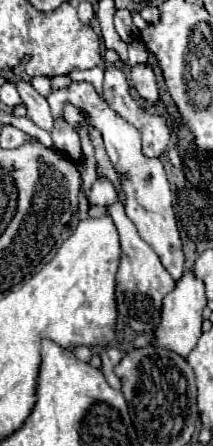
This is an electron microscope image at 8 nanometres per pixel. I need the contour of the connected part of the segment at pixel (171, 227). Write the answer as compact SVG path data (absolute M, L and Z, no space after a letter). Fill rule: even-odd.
M74 81L66 91L54 91L50 97L52 107L60 107L62 103L66 103L66 99L72 101L72 105L80 107L82 111L86 111L90 125L102 133L108 159L114 165L114 171L120 177L120 189L126 195L126 203L124 203L126 215L138 227L140 237L156 251L156 255L160 257L162 265L172 275L172 279L178 281L184 273L184 269L182 269L184 267L184 255L182 255L182 241L180 241L180 233L178 233L176 217L174 217L174 209L172 209L172 191L170 191L162 161L158 157L150 159L142 153L138 129L134 125L130 125L124 117L120 117L108 105L108 101L96 91L96 87L92 83Z

